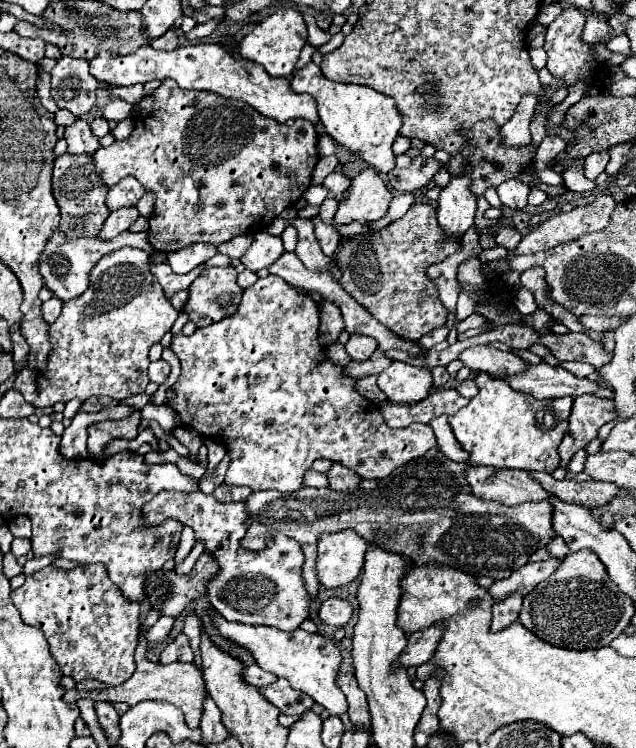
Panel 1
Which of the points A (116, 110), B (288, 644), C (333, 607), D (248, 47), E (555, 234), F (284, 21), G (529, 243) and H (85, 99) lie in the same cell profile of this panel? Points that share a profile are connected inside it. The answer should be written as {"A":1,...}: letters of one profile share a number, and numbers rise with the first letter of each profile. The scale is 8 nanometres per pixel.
{"A":1,"B":2,"C":3,"D":4,"E":5,"F":4,"G":5,"H":6}

